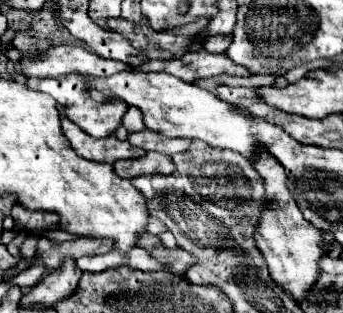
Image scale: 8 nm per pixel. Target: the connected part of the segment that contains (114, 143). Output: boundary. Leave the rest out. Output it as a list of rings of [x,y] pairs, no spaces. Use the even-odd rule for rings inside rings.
[[[67,117],[61,119],[61,127],[71,147],[77,151],[77,155],[85,159],[101,161],[101,163],[115,163],[117,159],[133,159],[133,157],[143,155],[141,149],[135,149],[127,141],[119,141],[115,135],[93,139],[83,129],[79,129],[75,123],[71,123]]]

